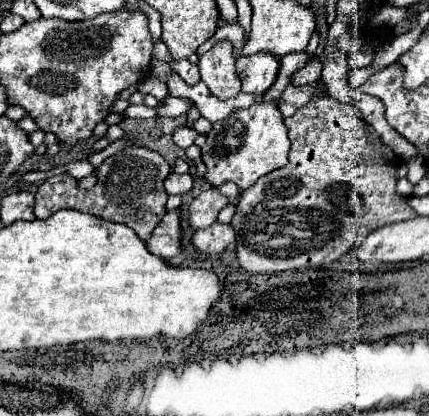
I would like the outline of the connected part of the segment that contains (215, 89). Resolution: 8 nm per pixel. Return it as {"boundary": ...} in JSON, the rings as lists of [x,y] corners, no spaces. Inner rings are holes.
{"boundary":[[[223,40],[215,44],[209,52],[199,56],[199,74],[201,80],[207,84],[209,92],[217,98],[233,98],[241,90],[241,82],[235,70],[233,46],[231,42]]]}

